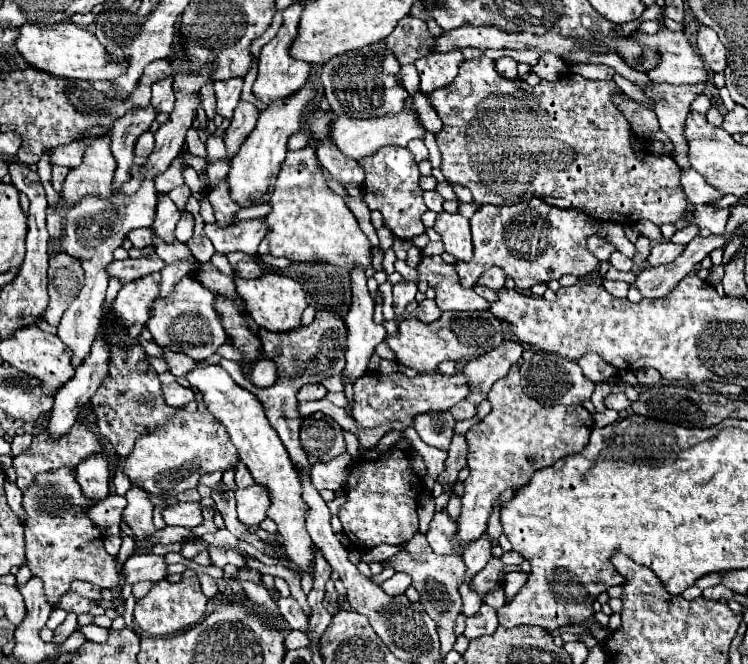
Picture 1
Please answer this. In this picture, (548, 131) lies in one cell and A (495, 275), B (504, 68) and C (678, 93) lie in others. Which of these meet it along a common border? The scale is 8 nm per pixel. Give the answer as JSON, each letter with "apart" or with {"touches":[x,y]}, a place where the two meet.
{"A":"apart","B":{"touches":[502,75]},"C":{"touches":[676,162]}}

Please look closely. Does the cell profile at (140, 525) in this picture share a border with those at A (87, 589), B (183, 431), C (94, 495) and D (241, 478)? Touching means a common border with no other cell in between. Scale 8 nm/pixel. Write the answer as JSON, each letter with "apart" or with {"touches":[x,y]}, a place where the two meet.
{"A":"apart","B":{"touches":[142,487]},"C":"apart","D":"apart"}

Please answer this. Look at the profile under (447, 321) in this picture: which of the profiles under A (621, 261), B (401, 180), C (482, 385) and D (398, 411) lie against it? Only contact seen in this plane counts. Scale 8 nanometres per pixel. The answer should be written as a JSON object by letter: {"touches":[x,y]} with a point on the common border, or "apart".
{"A":"apart","B":"apart","C":{"touches":[482,354]},"D":{"touches":[427,371]}}

